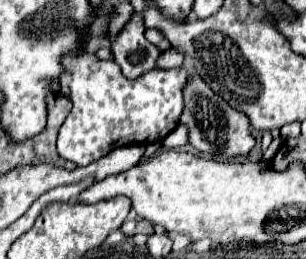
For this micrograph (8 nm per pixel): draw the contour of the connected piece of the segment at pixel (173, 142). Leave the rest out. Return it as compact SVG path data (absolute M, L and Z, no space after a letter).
M177 126L171 134L167 134L163 144L167 148L181 148L181 146L185 146L187 144L187 128L185 126Z

